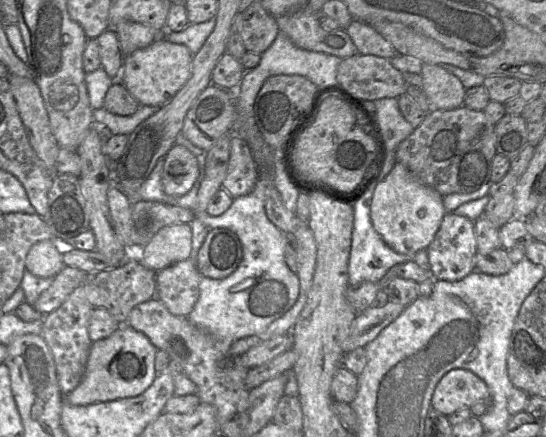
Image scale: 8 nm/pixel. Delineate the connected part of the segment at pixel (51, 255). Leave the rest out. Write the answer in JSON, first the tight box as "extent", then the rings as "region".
{"extent":[26,240,65,278],"region":[[[45,240],[34,244],[26,256],[26,270],[40,278],[54,278],[65,266],[60,243]]]}

